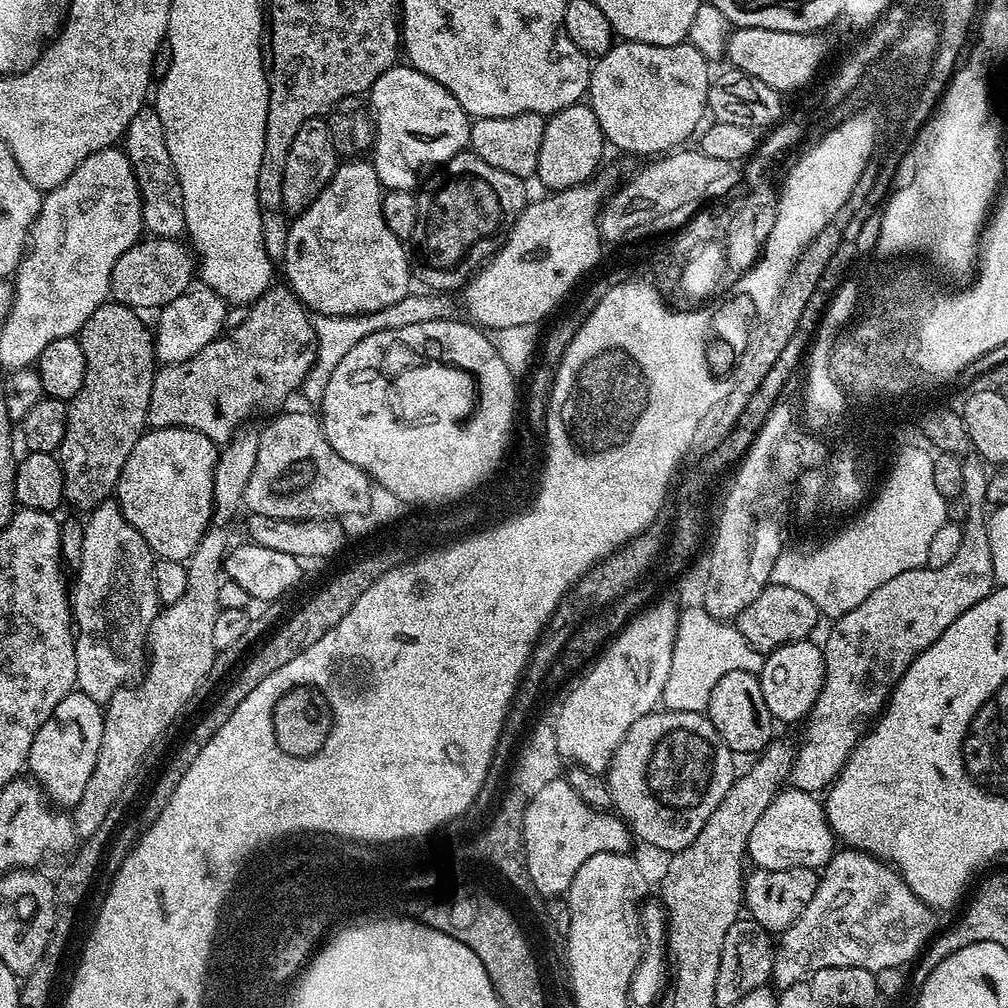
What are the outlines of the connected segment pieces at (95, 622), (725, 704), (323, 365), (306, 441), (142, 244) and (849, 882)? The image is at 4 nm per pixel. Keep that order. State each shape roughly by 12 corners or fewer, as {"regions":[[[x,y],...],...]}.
{"regions":[[[103,500],[82,528],[76,683],[108,702],[145,671],[158,557]],[[734,670],[706,715],[733,753],[759,754],[774,721],[757,673]],[[435,295],[403,296],[367,316],[312,321],[316,365],[302,396],[319,405],[334,366],[375,332],[437,315]],[[308,412],[260,432],[249,513],[341,518],[374,484]],[[144,238],[114,266],[111,299],[159,310],[193,287],[193,249]],[[833,853],[771,979],[905,967],[935,933],[897,870]]]}

